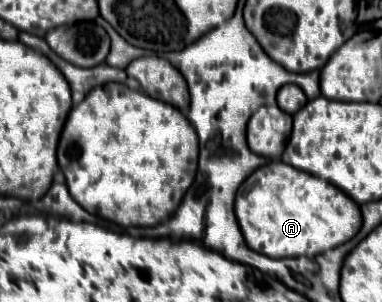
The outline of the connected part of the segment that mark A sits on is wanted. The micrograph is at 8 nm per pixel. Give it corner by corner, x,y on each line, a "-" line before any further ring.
283,162
257,168
239,188
235,214
251,250
271,258
315,258
349,242
361,228
359,204
331,182
295,170

